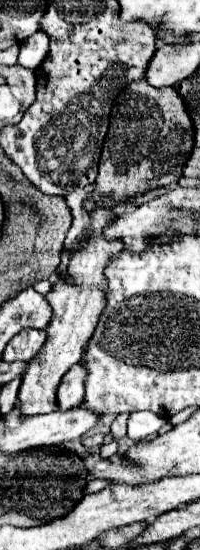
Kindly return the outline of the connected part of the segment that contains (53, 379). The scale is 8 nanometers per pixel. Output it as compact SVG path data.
M95 209L89 211L89 225L83 229L83 247L79 247L79 251L75 251L75 255L71 255L69 265L67 265L67 275L71 275L71 279L75 279L77 283L63 283L63 279L53 279L53 289L45 295L45 299L49 301L51 309L53 309L53 317L51 323L47 325L45 333L47 339L43 343L43 347L39 349L39 353L29 361L29 367L23 375L23 383L19 389L19 409L25 415L33 415L33 413L51 413L57 407L57 387L61 383L61 377L67 373L67 369L71 369L71 365L79 363L81 355L83 355L83 347L87 343L87 339L91 337L91 333L97 327L99 315L103 313L105 307L105 293L103 293L103 285L105 285L105 277L103 277L103 269L107 265L107 261L117 255L123 249L123 241L119 239L105 239L103 237L103 229L109 227L117 215L109 209Z

